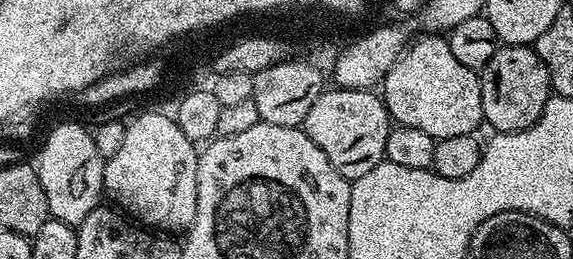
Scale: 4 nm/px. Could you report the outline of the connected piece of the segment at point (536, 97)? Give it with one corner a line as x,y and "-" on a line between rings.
501,46
490,57
490,61
479,72
480,92
482,93
482,113
484,123
492,126
493,132
521,131
542,117
542,109
546,109
546,101
553,94
550,73
531,46

